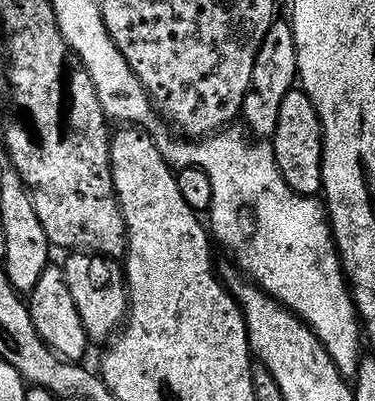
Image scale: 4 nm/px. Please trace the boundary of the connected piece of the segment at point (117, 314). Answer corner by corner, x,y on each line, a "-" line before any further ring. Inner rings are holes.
72,253
68,256
69,259
63,260
62,263
64,276
70,285
74,305
78,305
78,313
82,317
82,325
86,329
89,340
93,344
104,343
108,338
111,340
121,330
130,310
126,275
121,264
119,267
116,264
119,262
108,257
97,257
92,253

